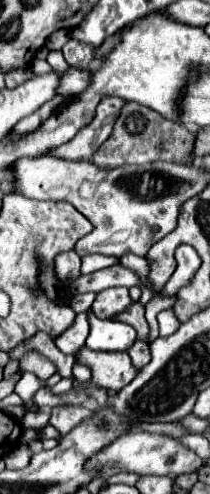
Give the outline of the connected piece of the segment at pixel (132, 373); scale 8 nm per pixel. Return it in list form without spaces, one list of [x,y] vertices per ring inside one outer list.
[[[82,346],[76,358],[84,366],[90,366],[92,382],[108,390],[122,390],[138,374],[126,352],[94,352]]]

